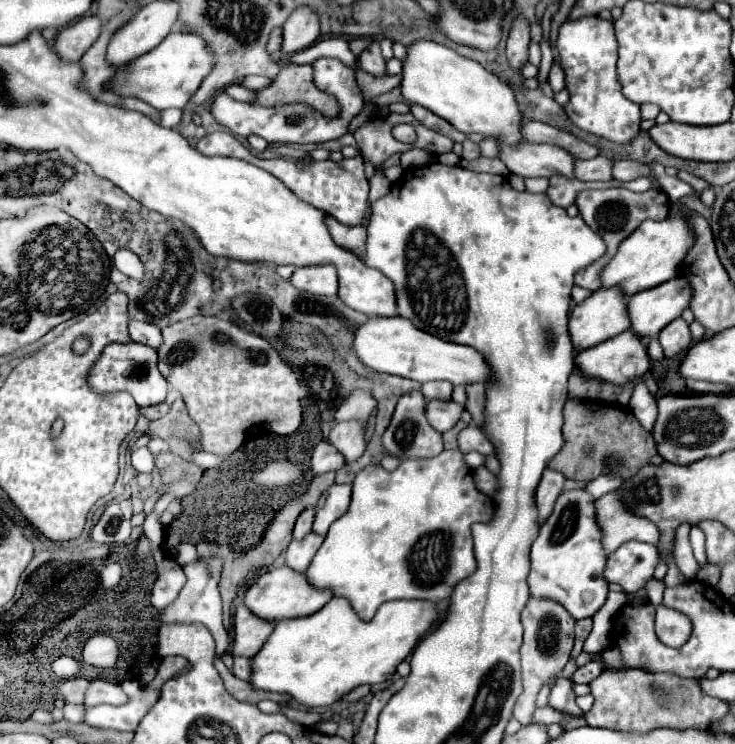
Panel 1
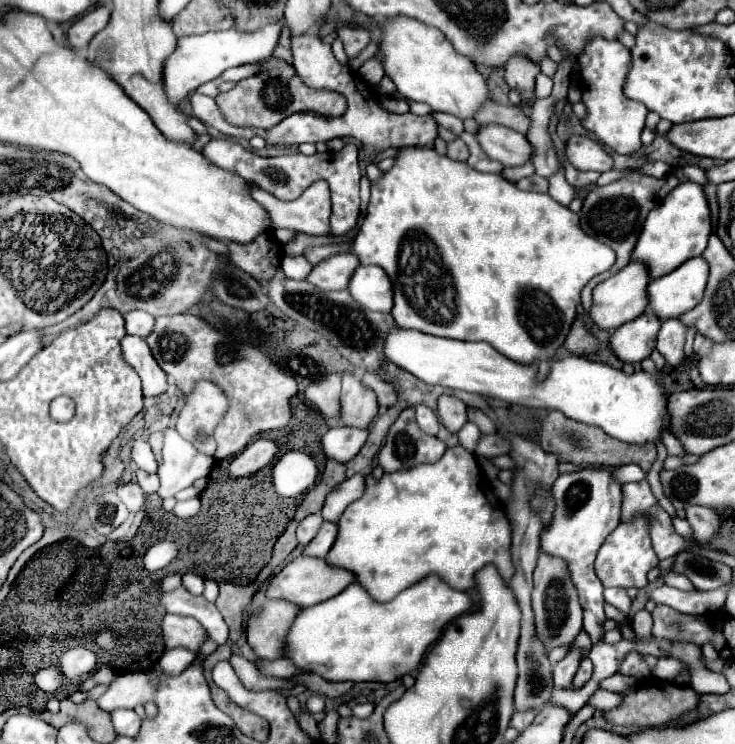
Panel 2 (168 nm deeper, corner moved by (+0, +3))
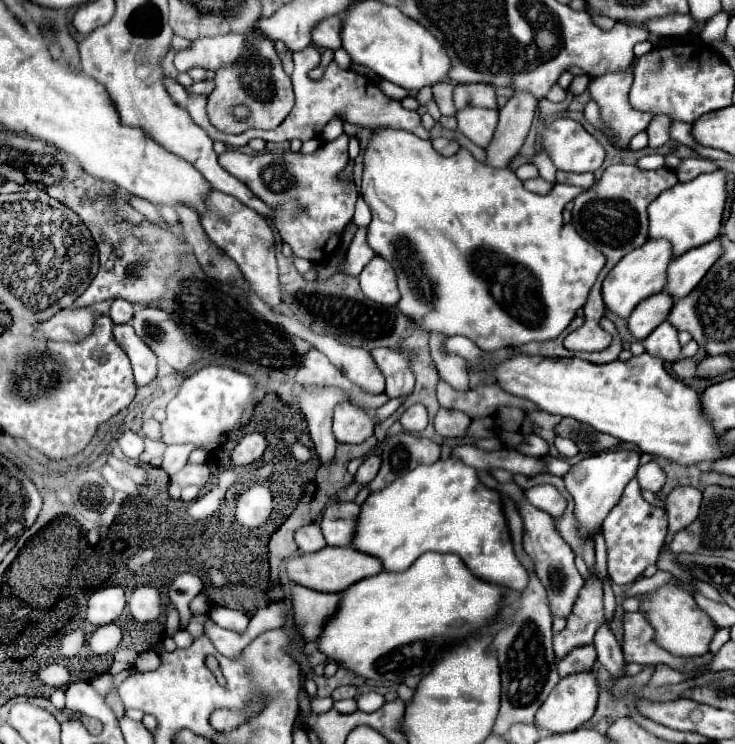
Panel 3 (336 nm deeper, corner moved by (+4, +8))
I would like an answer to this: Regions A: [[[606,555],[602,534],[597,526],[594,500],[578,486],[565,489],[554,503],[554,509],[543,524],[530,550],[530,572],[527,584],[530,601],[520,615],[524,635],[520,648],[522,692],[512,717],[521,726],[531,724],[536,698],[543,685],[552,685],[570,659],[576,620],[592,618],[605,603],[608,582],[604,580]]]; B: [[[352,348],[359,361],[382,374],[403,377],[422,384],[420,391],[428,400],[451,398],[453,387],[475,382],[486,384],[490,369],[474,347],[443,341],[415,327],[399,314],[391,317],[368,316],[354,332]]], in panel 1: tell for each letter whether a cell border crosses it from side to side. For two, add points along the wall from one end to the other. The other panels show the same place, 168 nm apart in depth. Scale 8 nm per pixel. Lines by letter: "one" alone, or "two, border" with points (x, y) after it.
A: two, border (530, 596), (549, 597), (557, 601), (576, 619)
B: two, border (421, 383), (426, 380), (444, 379), (454, 385)

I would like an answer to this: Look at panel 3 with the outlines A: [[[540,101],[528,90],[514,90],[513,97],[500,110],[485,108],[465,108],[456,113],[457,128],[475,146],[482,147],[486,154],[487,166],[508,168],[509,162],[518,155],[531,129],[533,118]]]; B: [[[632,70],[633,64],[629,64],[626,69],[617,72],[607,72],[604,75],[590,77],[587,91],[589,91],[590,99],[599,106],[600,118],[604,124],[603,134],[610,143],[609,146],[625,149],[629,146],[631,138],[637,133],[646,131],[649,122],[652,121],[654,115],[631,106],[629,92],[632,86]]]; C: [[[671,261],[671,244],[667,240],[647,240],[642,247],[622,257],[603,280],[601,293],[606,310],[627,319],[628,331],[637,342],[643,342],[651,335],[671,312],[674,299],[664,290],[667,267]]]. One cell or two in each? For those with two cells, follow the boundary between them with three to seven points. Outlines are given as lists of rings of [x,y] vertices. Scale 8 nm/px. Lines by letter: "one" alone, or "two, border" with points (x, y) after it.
A: two, border (498, 110), (496, 128), (485, 149)
B: one
C: two, border (663, 290), (654, 292), (645, 298), (626, 318)

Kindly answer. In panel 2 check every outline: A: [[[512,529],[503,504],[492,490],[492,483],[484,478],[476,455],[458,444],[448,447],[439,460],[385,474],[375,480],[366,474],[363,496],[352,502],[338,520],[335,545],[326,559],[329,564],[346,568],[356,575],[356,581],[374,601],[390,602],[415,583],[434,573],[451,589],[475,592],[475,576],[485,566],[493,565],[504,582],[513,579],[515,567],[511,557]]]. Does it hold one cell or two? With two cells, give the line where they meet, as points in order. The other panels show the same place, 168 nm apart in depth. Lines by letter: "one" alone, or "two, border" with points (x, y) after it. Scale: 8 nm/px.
A: one

